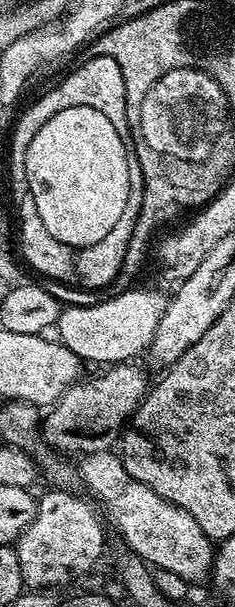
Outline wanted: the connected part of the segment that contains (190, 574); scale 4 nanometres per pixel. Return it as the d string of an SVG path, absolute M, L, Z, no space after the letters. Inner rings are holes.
M107 449L83 455L77 469L81 484L86 485L91 491L89 494L101 504L104 511L106 506L105 514L108 519L110 514L115 529L122 534L123 541L130 546L127 548L133 554L139 555L151 568L184 577L187 585L202 583L205 579L207 582L211 578L215 544L187 511L152 493L148 485L136 481L136 477L124 469L121 454Z

